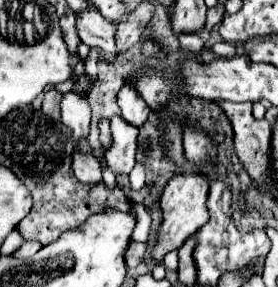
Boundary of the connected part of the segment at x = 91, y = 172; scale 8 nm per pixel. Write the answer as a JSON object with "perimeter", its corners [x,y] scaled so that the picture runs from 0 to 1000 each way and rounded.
{"perimeter":[[[284,526],[263,533],[263,603],[277,610],[284,631],[299,638],[363,638],[363,582],[356,561],[335,540],[299,540]]]}

